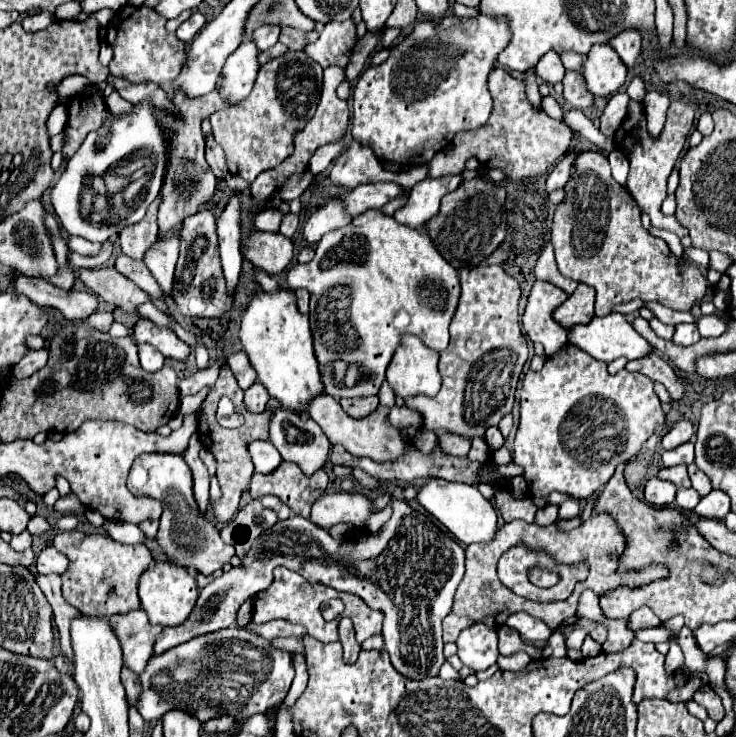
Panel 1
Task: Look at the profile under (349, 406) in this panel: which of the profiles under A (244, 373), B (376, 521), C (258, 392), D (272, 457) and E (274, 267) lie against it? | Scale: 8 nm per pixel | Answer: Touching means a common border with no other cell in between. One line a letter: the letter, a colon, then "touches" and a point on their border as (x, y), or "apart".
A: apart
B: apart
C: apart
D: apart
E: apart

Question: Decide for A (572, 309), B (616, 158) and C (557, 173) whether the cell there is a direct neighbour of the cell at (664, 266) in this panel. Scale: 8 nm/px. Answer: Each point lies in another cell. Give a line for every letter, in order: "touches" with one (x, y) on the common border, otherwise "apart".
A: touches (595, 293)
B: touches (612, 175)
C: touches (570, 170)

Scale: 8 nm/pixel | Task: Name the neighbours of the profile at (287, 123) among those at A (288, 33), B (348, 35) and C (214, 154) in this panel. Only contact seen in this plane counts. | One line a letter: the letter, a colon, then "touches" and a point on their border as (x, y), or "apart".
A: touches (295, 49)
B: touches (313, 59)
C: touches (221, 146)

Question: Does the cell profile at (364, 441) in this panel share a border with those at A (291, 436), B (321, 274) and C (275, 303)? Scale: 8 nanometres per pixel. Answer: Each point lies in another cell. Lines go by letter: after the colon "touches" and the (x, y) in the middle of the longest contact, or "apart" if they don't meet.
A: touches (321, 428)
B: touches (331, 396)
C: touches (311, 401)

